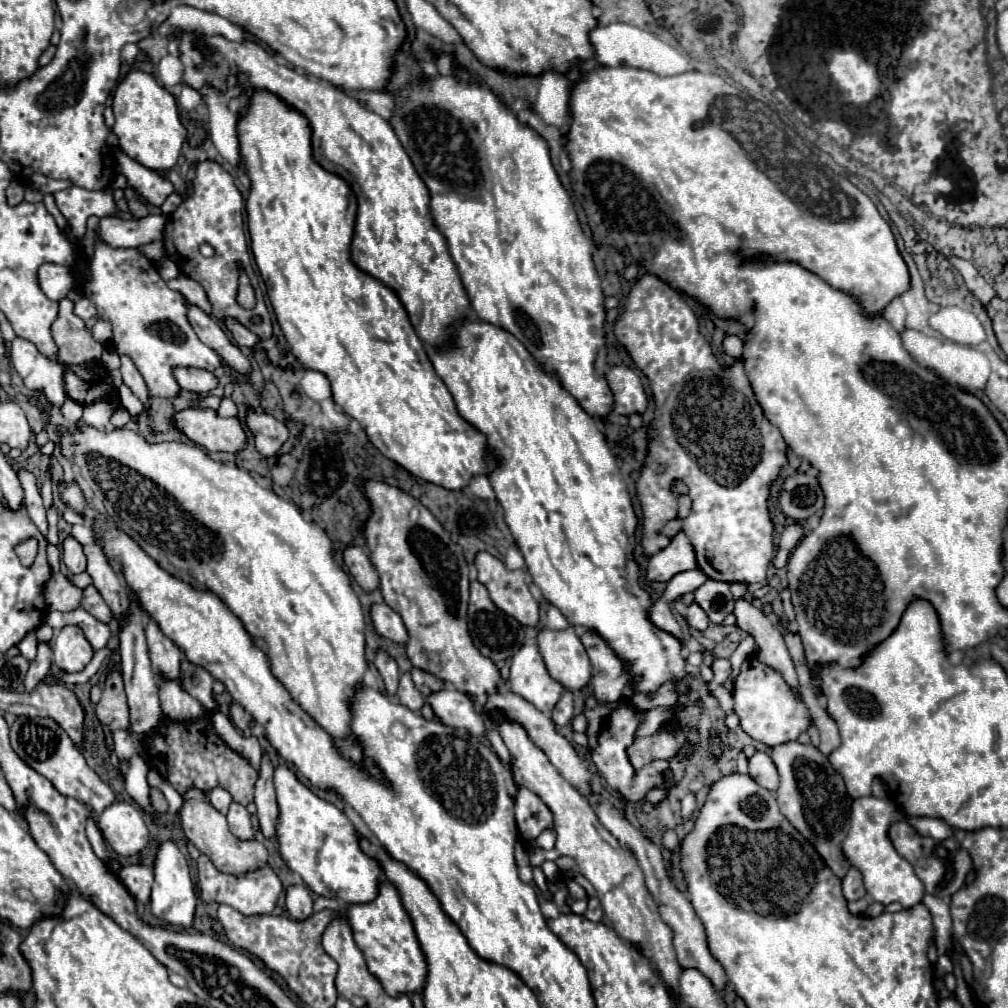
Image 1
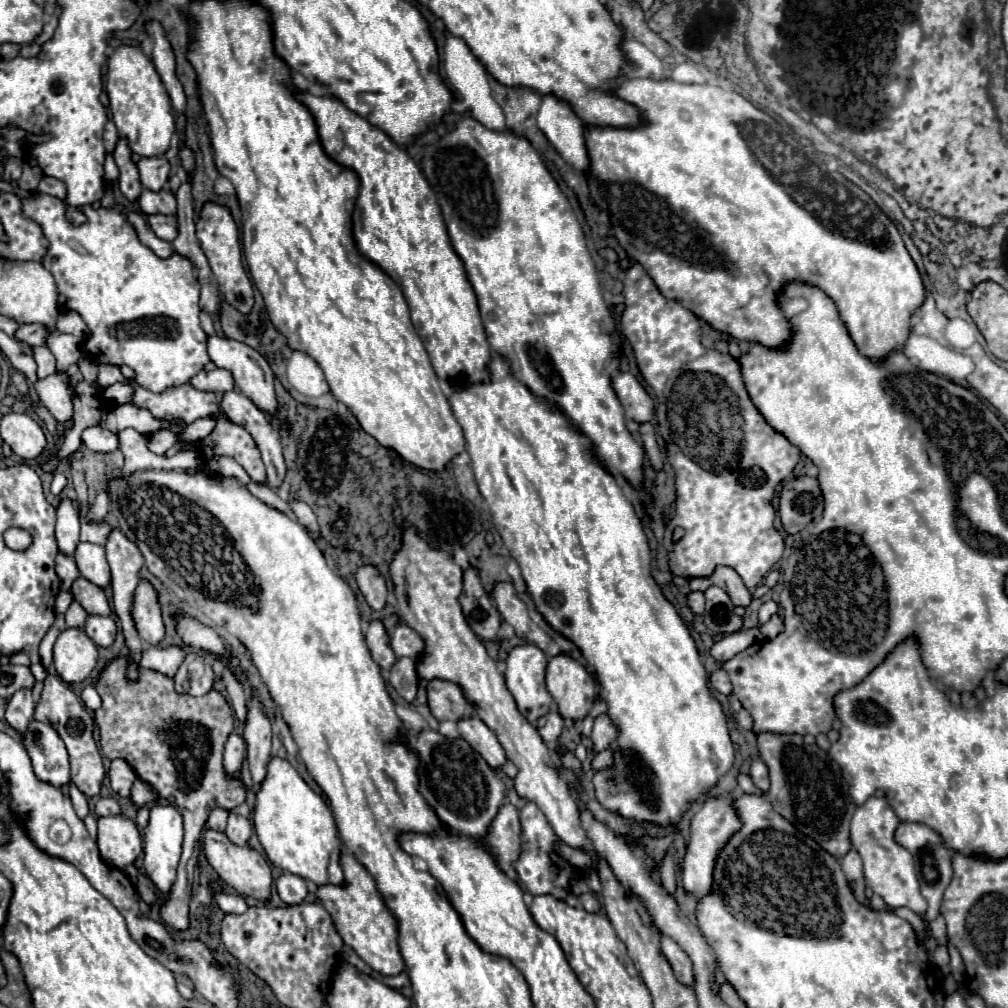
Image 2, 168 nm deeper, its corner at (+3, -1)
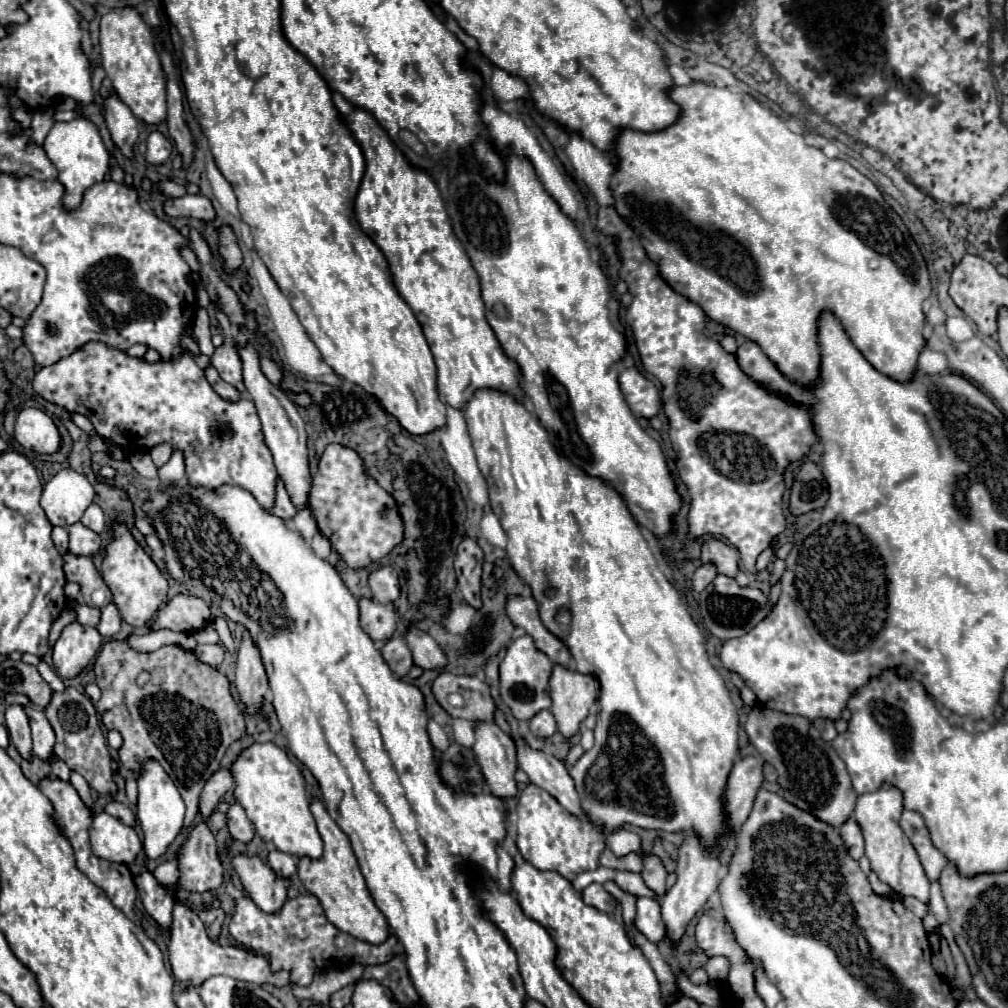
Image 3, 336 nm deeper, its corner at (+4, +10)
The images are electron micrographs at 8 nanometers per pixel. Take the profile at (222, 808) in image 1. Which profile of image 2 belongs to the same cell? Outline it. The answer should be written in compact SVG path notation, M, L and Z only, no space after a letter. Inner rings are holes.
M214 808L214 810L210 812L208 826L222 832L222 830L226 828L226 820L228 820L228 810L224 810L224 808Z

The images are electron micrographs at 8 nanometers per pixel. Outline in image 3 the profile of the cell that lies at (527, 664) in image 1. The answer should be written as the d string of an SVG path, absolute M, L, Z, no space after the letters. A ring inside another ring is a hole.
M523 635L513 639L513 643L507 647L505 657L499 665L499 693L501 693L501 701L511 709L515 719L529 721L539 711L551 707L551 697L549 697L551 671L553 671L551 659L543 657L543 653L535 649L535 643L531 641L531 637Z

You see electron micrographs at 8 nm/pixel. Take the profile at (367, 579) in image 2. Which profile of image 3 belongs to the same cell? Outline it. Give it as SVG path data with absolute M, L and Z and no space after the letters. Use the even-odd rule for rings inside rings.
M381 567L369 575L373 597L387 605L399 597L399 573L393 567Z

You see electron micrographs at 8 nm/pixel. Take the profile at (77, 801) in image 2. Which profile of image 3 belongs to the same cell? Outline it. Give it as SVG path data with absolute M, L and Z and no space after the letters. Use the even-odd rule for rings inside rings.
M51 755L51 759L49 759L49 765L51 765L51 769L53 769L53 773L61 779L61 781L69 781L69 773L71 773L71 769L57 757L57 755Z

